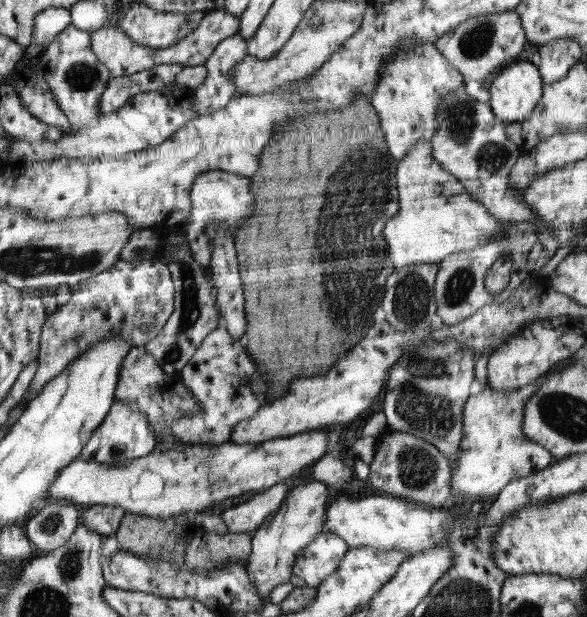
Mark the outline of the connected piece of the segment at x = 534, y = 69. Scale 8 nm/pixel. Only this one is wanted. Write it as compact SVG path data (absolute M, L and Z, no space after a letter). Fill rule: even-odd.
M515 60L489 86L489 104L497 120L505 124L523 121L541 100L543 90L538 67L529 61Z

